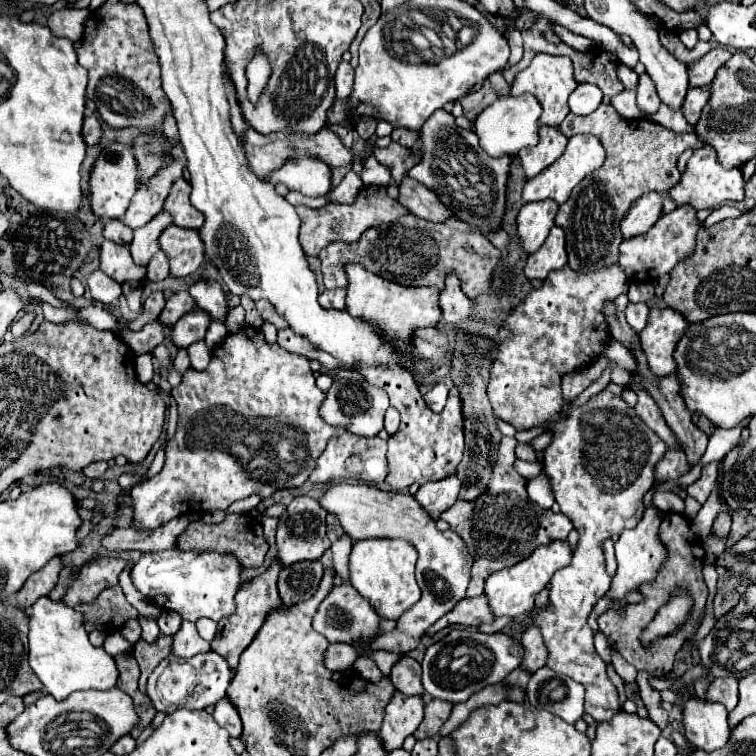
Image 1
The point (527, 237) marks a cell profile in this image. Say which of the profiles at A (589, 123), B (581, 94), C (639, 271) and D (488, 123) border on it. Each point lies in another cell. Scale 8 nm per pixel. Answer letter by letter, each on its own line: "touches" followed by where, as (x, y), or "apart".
A: touches (555, 214)
B: apart
C: apart
D: apart

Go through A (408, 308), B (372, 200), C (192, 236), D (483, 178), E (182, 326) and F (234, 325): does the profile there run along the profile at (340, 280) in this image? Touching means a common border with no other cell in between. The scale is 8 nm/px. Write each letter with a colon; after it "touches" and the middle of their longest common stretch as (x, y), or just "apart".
A: touches (384, 277)
B: touches (361, 234)
C: apart
D: touches (469, 225)
E: apart
F: apart

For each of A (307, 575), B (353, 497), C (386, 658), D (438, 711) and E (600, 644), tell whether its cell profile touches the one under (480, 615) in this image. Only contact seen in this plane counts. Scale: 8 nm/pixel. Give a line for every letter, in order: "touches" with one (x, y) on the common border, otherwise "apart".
A: apart
B: touches (443, 615)
C: apart
D: apart
E: apart

